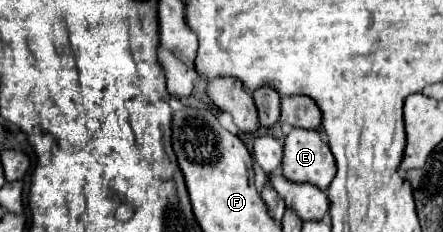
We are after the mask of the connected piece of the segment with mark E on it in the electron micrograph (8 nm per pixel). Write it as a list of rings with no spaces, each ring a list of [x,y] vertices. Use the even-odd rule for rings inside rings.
[[[292,128],[284,140],[284,158],[282,158],[282,176],[296,184],[314,184],[316,188],[326,190],[336,174],[336,160],[316,130]]]

